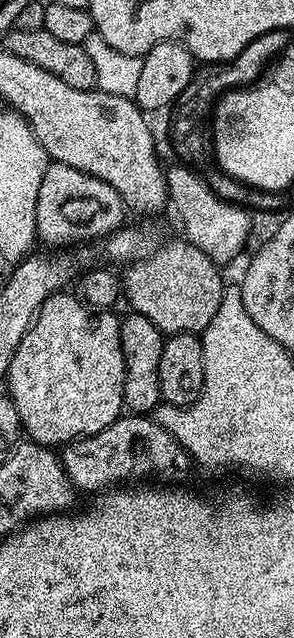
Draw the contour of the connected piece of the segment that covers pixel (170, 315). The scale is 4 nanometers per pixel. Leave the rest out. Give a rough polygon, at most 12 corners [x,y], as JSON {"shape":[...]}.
{"shape":[[187,240],[137,258],[122,294],[160,333],[199,335],[226,289]]}

